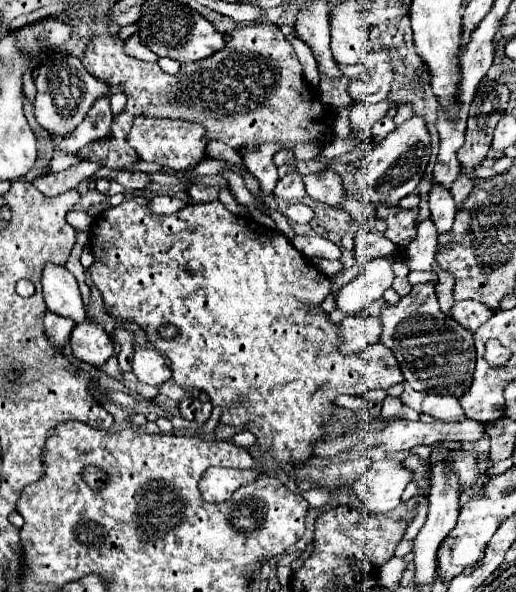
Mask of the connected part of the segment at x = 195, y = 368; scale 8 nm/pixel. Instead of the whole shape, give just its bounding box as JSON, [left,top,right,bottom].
[89,197,403,503]

